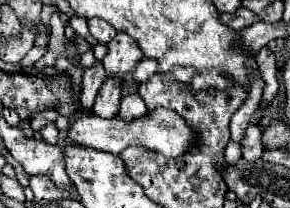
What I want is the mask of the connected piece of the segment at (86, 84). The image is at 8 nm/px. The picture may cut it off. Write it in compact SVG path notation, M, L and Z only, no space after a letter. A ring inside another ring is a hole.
M96 61L96 65L92 69L84 69L84 75L82 75L82 107L90 109L94 105L94 97L102 85L102 79L104 79L106 71L102 67L102 61Z

